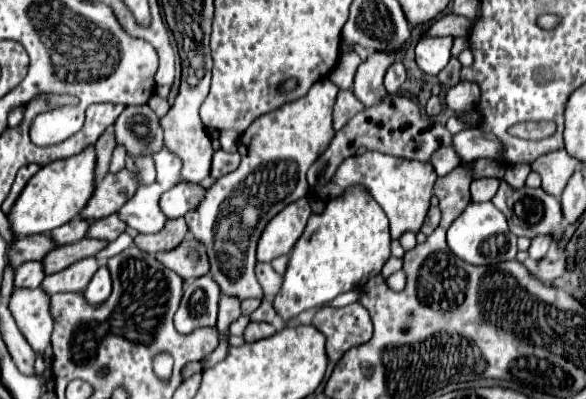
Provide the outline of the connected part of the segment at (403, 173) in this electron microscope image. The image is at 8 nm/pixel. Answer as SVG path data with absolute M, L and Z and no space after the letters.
M369 151L363 157L349 157L339 165L339 171L333 175L331 183L325 183L325 187L319 191L319 195L325 195L325 199L335 199L343 195L349 187L363 185L369 195L377 201L377 205L385 211L391 223L391 239L399 239L403 233L413 231L419 233L427 209L429 209L429 199L433 191L437 175L435 169L429 162L416 160L399 159L383 153Z

